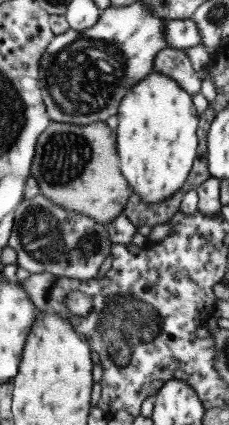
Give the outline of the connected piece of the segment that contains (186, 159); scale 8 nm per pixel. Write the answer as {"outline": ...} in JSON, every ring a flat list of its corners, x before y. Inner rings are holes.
{"outline":[[152,70,144,79,127,89,119,101,115,115,117,117,115,136,119,169,132,193,147,203,170,199,182,187,195,161,199,118,191,95,179,87,170,76,161,75]]}

